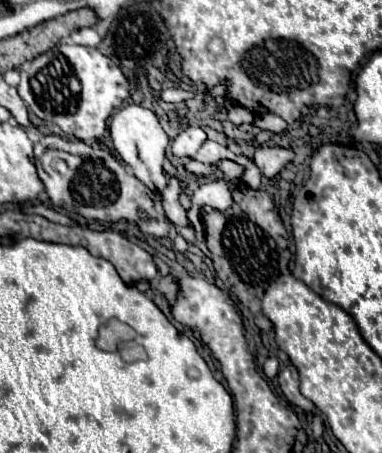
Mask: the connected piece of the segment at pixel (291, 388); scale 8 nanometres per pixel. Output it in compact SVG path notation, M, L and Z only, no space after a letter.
M290 364L290 366L284 366L284 368L278 372L278 382L280 382L280 388L282 388L285 398L291 405L302 408L302 410L306 410L306 412L316 410L316 406L314 406L308 398L304 398L304 396L300 394L300 390L298 390L298 386L300 386L298 370L296 370L292 364Z

